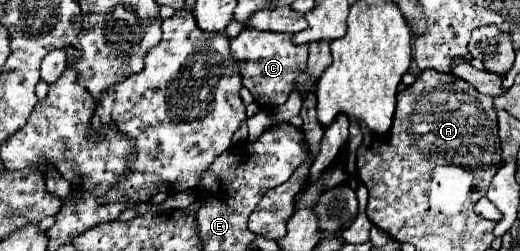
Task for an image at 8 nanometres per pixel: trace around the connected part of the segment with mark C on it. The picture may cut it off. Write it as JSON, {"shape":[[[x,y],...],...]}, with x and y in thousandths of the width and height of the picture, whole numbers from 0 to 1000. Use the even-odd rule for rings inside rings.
{"shape":[[[471,108],[452,155],[444,155],[444,219],[463,251],[467,339],[483,363],[498,426],[533,426],[544,418],[571,323],[590,283],[594,171],[567,179],[563,131],[525,131]]]}

